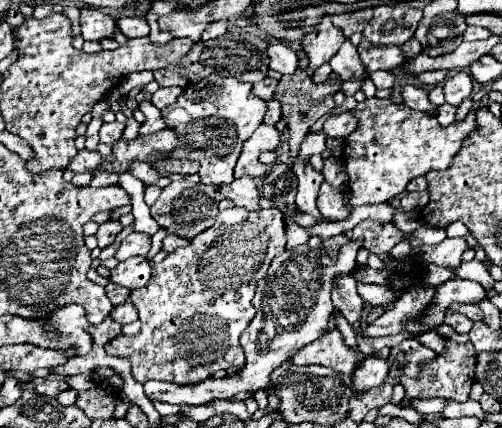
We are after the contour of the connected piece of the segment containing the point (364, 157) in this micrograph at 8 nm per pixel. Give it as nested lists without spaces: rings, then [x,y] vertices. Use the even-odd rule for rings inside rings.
[[[377,97],[357,103],[349,113],[357,117],[357,129],[345,137],[341,159],[349,175],[349,201],[355,207],[385,203],[403,193],[411,179],[429,171],[449,169],[463,139],[477,125],[473,109],[463,121],[441,127],[435,115],[425,115],[425,111],[413,111],[403,103],[393,103],[393,99]]]

